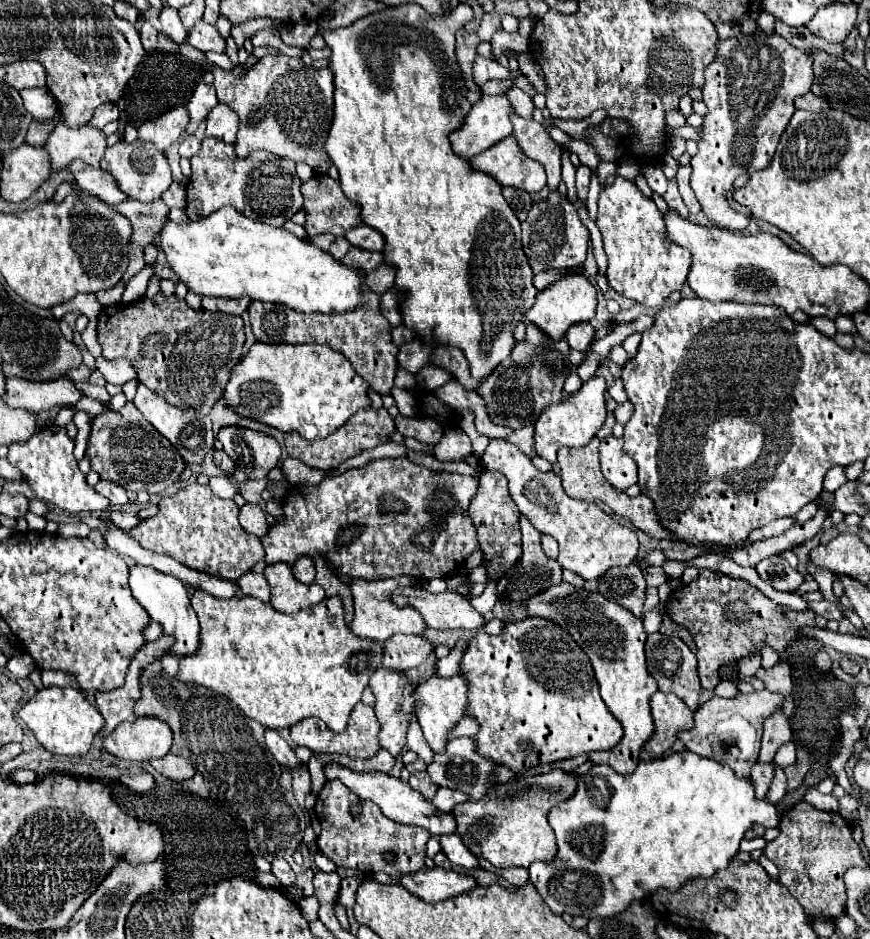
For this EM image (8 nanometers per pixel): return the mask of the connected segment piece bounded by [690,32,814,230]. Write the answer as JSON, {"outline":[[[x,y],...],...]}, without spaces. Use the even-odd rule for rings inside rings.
{"outline":[[[760,32],[754,34],[740,34],[730,40],[722,40],[718,48],[716,60],[704,72],[704,102],[708,106],[708,114],[704,118],[704,136],[698,142],[698,154],[692,158],[692,176],[690,186],[702,206],[706,218],[710,218],[716,226],[728,230],[744,230],[750,224],[750,218],[732,210],[726,202],[726,192],[732,188],[732,182],[746,172],[746,166],[768,166],[780,134],[784,132],[786,124],[794,114],[794,98],[810,92],[814,72],[812,72],[812,58],[794,48],[786,38],[774,34],[764,36]]]}

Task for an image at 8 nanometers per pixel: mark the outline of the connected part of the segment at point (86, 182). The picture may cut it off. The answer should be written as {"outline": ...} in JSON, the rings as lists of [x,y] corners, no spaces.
{"outline":[[[74,160],[72,164],[66,166],[66,170],[72,174],[80,190],[90,192],[92,196],[104,200],[106,204],[120,204],[126,200],[124,192],[116,188],[116,182],[112,180],[112,176],[108,176],[108,172],[104,172],[102,168],[92,168],[80,160]]]}

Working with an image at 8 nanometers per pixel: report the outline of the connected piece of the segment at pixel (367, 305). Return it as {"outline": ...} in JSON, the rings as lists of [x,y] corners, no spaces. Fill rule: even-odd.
{"outline":[[[362,286],[362,304],[342,316],[322,316],[322,314],[302,314],[282,304],[270,302],[252,302],[250,304],[250,322],[258,342],[264,344],[324,344],[332,350],[346,356],[358,376],[362,376],[372,390],[380,396],[386,396],[394,386],[394,374],[398,370],[396,354],[398,348],[392,344],[390,330],[392,326],[380,314],[380,298],[368,288]]]}

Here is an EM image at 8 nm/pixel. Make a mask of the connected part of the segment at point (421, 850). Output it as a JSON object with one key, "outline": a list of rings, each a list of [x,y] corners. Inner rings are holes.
{"outline":[[[330,780],[324,784],[324,788],[318,794],[316,806],[314,806],[316,818],[322,824],[322,832],[316,840],[318,850],[328,856],[336,866],[344,868],[356,868],[366,874],[384,872],[392,878],[400,872],[418,872],[424,868],[426,858],[426,842],[430,840],[430,832],[416,826],[398,824],[394,820],[388,820],[376,804],[370,800],[360,800],[352,790],[344,788],[340,780]],[[362,804],[358,816],[350,812],[352,806]],[[384,854],[394,854],[394,862],[386,862]]]}

